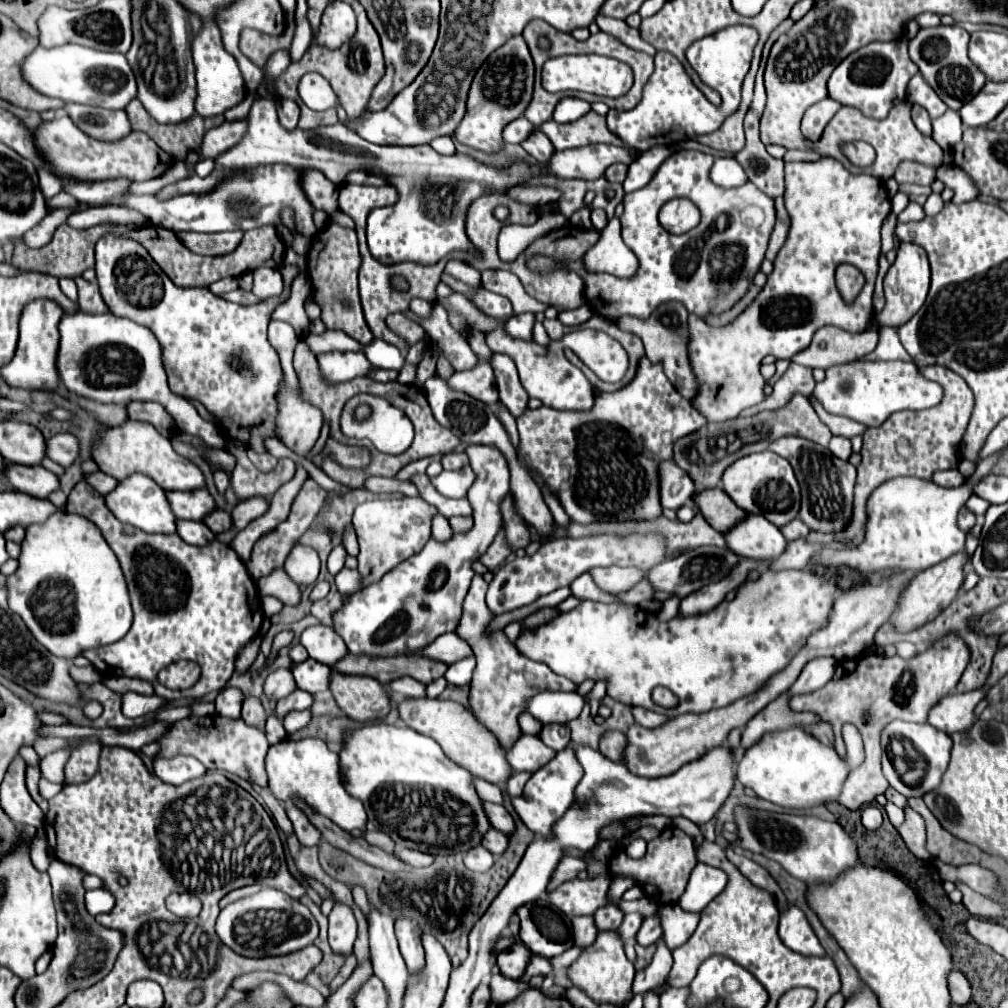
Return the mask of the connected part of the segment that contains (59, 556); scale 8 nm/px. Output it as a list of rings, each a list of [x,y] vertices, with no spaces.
[[[55,511],[49,521],[35,523],[25,529],[19,567],[7,577],[7,599],[9,609],[25,621],[33,637],[53,655],[67,659],[81,655],[85,649],[119,641],[133,623],[127,583],[117,557],[107,547],[101,531],[89,519],[67,511]]]

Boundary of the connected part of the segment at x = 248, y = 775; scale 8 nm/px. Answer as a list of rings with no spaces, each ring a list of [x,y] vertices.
[[[213,713],[209,717],[185,717],[173,723],[157,739],[157,743],[159,743],[159,753],[155,757],[173,759],[173,755],[191,755],[199,759],[207,769],[229,771],[261,787],[267,787],[269,783],[267,771],[265,771],[265,755],[267,755],[269,743],[261,731],[247,727],[245,721],[241,719],[229,719],[219,713]]]

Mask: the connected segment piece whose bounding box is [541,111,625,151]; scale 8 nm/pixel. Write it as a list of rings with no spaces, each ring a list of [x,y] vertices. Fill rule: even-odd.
[[[589,111],[581,119],[565,125],[553,123],[551,119],[541,125],[541,131],[551,139],[557,151],[595,145],[595,143],[613,143],[617,147],[625,147],[625,143],[621,143],[621,139],[615,139],[615,135],[607,129],[605,115],[597,115],[595,111]]]

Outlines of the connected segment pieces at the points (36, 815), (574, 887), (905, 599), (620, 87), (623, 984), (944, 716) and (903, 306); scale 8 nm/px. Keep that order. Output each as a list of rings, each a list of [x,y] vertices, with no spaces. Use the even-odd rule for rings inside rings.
[[[19,755],[9,765],[1,783],[1,805],[17,825],[31,825],[39,829],[43,827],[43,811],[25,787],[25,767],[27,765]]]
[[[609,873],[579,881],[575,879],[561,883],[553,893],[549,893],[549,899],[555,907],[559,907],[565,915],[593,915],[601,905],[607,903],[607,889],[609,889],[611,877]]]
[[[961,551],[961,555],[953,555],[953,559],[945,559],[945,563],[937,563],[937,567],[929,567],[929,571],[921,571],[913,577],[913,581],[907,585],[907,589],[901,595],[899,609],[893,615],[893,623],[899,631],[911,631],[917,629],[931,619],[935,619],[961,591],[961,585],[965,581],[965,565],[969,563],[969,555]]]
[[[575,55],[575,57],[553,57],[543,65],[543,87],[551,93],[557,91],[587,91],[599,97],[621,97],[633,85],[633,71],[627,63],[615,61],[601,55]]]
[[[617,931],[599,933],[597,941],[591,947],[583,949],[583,953],[577,957],[577,961],[573,961],[567,967],[567,977],[577,989],[585,991],[585,995],[589,995],[589,999],[593,999],[597,1005],[609,1003],[609,1005],[625,1007],[633,999],[631,985],[633,985],[633,977],[635,977],[635,967],[625,957],[623,941],[617,935]]]
[[[983,689],[955,695],[949,693],[945,699],[941,699],[941,703],[937,703],[937,707],[933,707],[933,711],[929,711],[927,723],[949,735],[955,731],[967,731],[977,721],[973,709],[983,699],[983,695]]]
[[[901,243],[895,263],[889,267],[885,281],[883,281],[883,289],[885,289],[885,309],[877,315],[877,323],[879,325],[891,325],[891,327],[899,327],[903,323],[907,323],[925,303],[927,291],[929,291],[929,261],[927,261],[927,253],[923,247],[917,247],[915,243]]]

